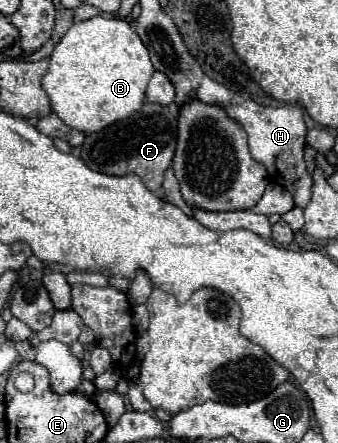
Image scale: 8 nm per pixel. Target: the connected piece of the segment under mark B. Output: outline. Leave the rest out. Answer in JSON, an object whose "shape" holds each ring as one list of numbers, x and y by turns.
{"shape":[[95,16,91,20,73,22,65,32,49,56,49,70,41,84,53,112,67,126,89,134,135,114,145,102,147,82,153,72,149,50,127,20]]}

